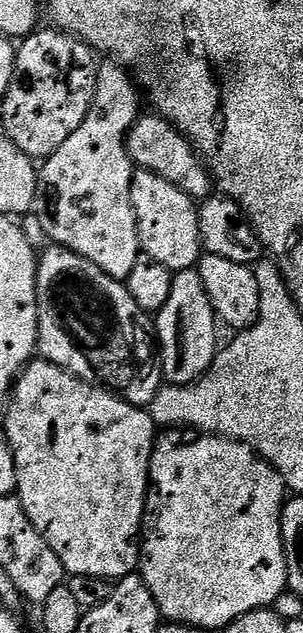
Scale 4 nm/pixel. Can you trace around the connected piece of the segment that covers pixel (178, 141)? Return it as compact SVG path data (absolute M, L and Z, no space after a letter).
M142 113L125 137L125 147L137 170L146 170L167 180L167 184L175 184L175 188L179 188L179 192L183 192L189 198L204 200L214 193L215 183L209 171L205 169L197 151L160 114Z

